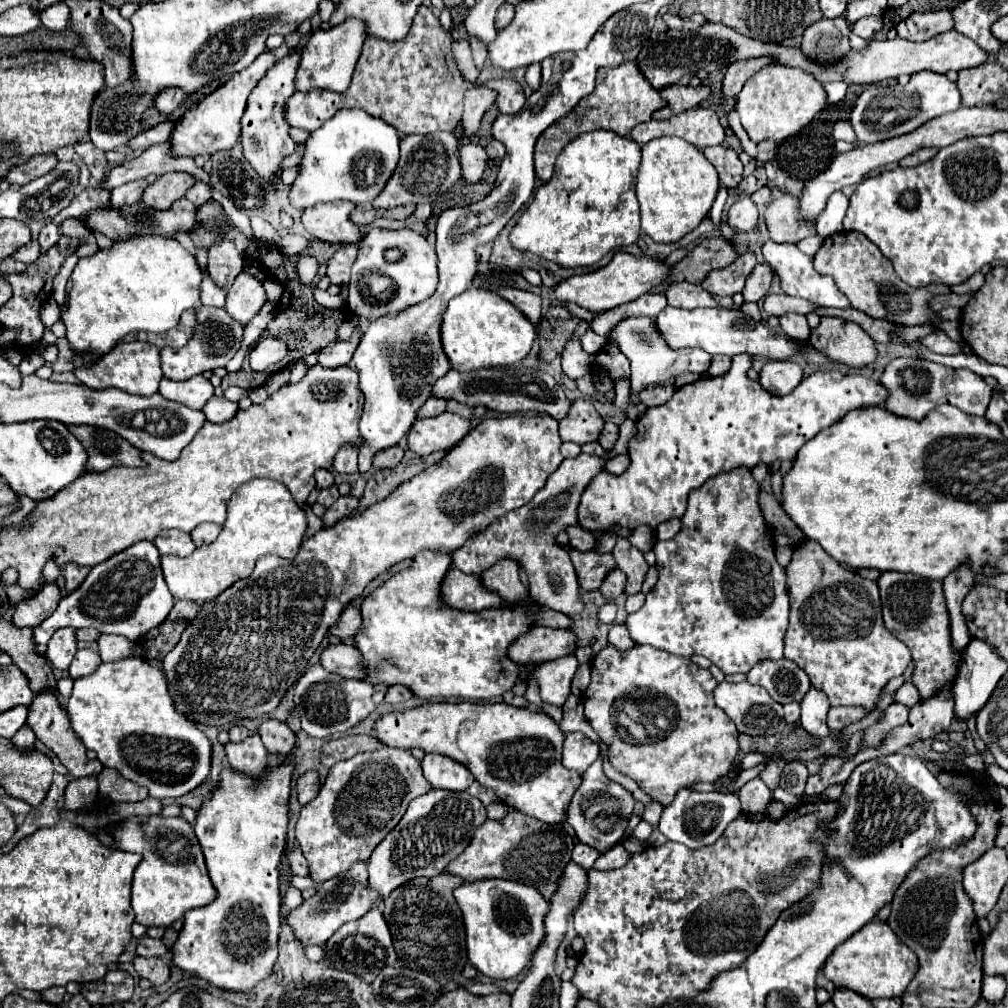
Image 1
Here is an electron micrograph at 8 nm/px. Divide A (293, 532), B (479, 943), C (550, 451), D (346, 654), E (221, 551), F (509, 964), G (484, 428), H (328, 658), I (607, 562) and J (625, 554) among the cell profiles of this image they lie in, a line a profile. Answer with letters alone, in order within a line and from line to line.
A E
B F
C G
D H
I
J

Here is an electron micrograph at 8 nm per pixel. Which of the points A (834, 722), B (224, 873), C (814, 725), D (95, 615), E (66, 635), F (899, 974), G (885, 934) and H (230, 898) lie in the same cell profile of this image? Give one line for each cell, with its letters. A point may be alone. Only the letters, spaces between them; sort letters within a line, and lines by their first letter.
A
B H
C
D
E
F G

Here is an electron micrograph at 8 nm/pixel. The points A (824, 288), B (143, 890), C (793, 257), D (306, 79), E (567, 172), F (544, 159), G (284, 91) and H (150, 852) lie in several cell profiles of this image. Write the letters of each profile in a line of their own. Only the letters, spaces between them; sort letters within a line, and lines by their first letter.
A C
B H
D
E
F
G

